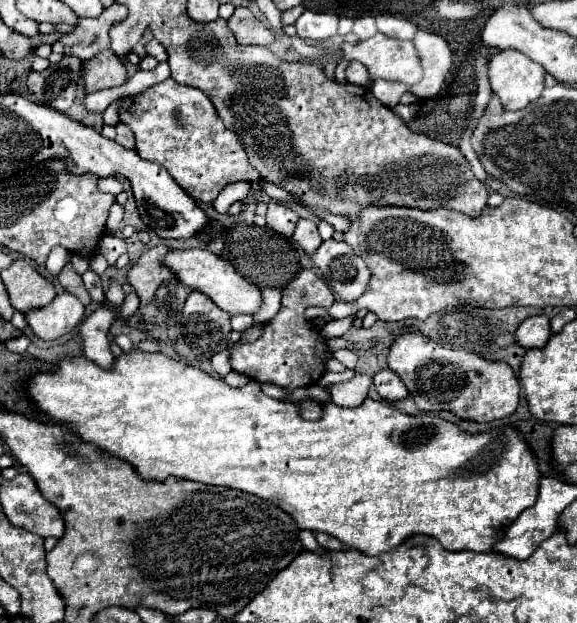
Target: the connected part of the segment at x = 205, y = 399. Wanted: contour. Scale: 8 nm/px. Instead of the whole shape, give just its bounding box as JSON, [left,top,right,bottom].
[25,350,539,556]

